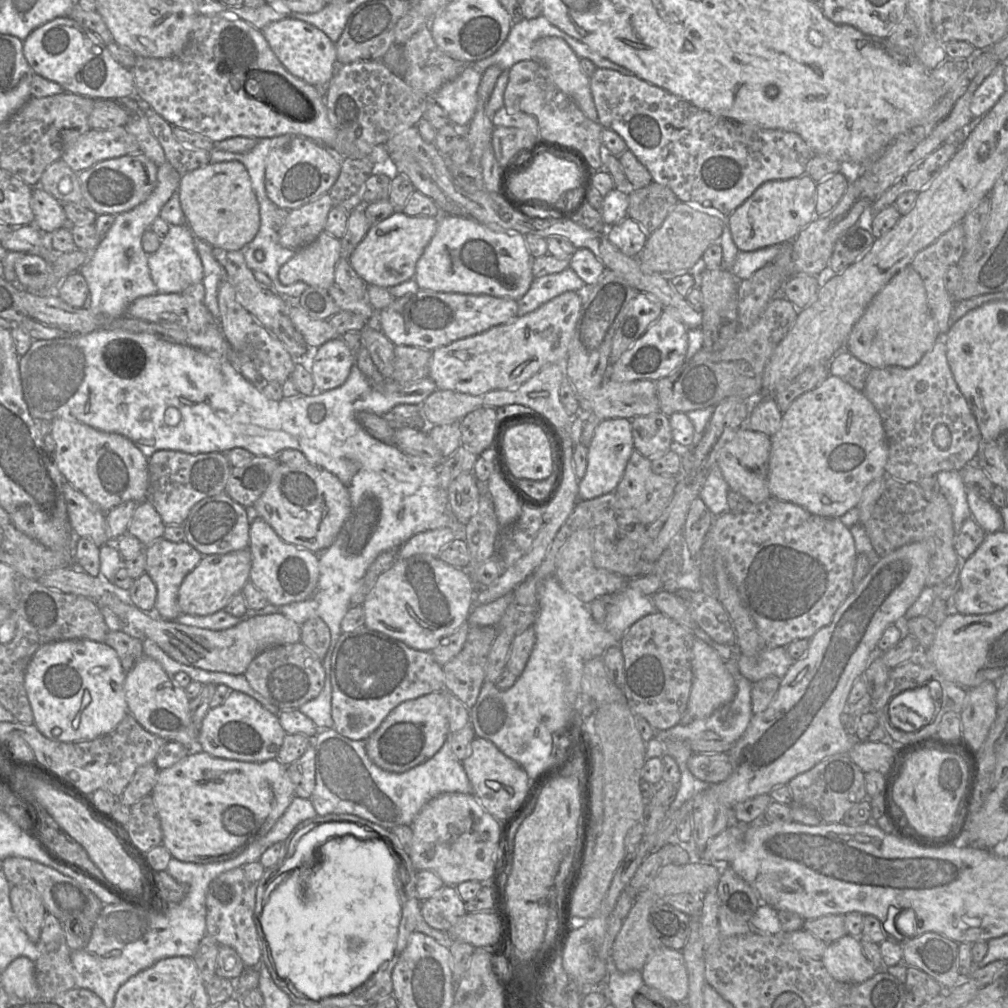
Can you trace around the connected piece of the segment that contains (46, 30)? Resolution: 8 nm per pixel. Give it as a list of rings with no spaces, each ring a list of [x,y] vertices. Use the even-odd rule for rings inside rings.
[[[68,16],[57,17],[33,30],[23,42],[23,53],[34,74],[58,83],[65,92],[100,100],[135,95],[131,70],[113,58],[95,33]]]

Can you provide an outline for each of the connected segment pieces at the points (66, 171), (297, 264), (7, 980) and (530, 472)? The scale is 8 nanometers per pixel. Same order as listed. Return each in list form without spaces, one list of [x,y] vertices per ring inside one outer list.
[[[61,159],[45,169],[40,178],[39,186],[61,204],[76,203],[86,206],[78,174]]]
[[[323,231],[280,268],[280,283],[304,282],[312,287],[334,285],[335,265],[340,258],[340,240]]]
[[[28,957],[15,958],[1,972],[2,989],[22,999],[33,999],[39,996],[35,977],[35,963]]]
[[[536,425],[509,426],[504,434],[503,454],[507,472],[516,478],[544,480],[551,474],[550,446]]]

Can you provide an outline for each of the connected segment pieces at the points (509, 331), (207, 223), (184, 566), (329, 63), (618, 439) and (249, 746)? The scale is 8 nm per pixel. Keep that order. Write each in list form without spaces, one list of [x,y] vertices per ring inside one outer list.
[[[567,291],[538,309],[489,330],[432,350],[429,375],[439,390],[481,395],[491,390],[516,388],[549,364],[564,363],[582,308],[582,293]]]
[[[238,161],[209,163],[181,176],[177,190],[186,225],[197,239],[213,248],[242,250],[260,227],[259,204],[250,176]]]
[[[162,537],[144,546],[144,552],[146,555],[145,572],[151,577],[157,588],[154,609],[161,618],[175,620],[182,614],[178,606],[178,591],[181,583],[186,575],[199,564],[203,555],[186,540],[172,542]]]
[[[291,18],[273,22],[261,31],[288,72],[312,86],[328,86],[338,66],[335,43],[324,32],[304,21]]]
[[[626,418],[603,419],[596,427],[588,446],[586,473],[579,480],[579,500],[593,499],[614,492],[633,451],[631,420]]]
[[[231,690],[224,703],[209,709],[202,720],[196,749],[223,759],[264,762],[277,757],[285,734],[278,716],[249,695]]]

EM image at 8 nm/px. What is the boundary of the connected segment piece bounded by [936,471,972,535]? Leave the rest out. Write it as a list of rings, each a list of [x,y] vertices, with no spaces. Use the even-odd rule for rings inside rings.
[[[940,471],[936,473],[940,492],[946,497],[952,509],[955,535],[960,532],[962,523],[971,516],[966,499],[966,487],[959,471]]]

